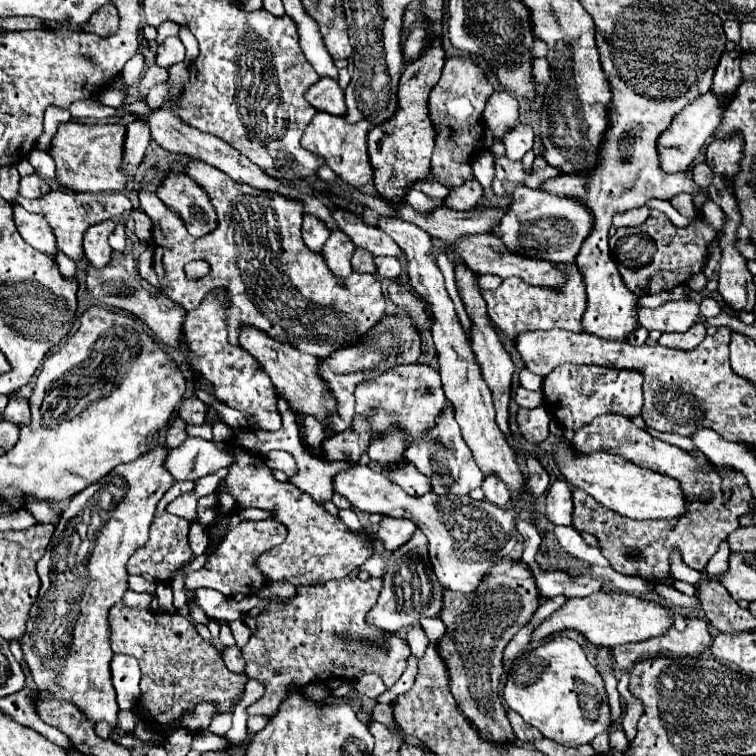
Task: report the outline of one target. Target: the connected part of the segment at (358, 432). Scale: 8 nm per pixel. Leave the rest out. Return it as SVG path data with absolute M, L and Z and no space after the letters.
M354 417L354 427L324 441L324 461L358 461L368 445L370 425L364 421L364 417Z

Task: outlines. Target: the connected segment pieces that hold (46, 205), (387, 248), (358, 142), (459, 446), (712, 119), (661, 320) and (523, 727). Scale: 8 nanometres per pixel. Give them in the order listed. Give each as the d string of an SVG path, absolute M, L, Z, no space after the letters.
M48 191L46 195L38 197L38 199L24 199L22 195L16 197L16 203L22 205L24 209L32 211L32 213L40 213L46 217L46 221L50 223L54 235L56 235L56 243L58 247L74 261L82 259L84 249L82 249L82 237L84 231L94 225L94 223L102 223L106 219L118 219L124 211L132 209L130 199L124 193L74 193L74 191Z
M334 209L332 219L340 231L344 231L356 243L356 247L362 247L372 255L402 255L400 247L396 247L396 243L384 231L366 225L348 209Z
M316 113L310 125L306 127L302 135L302 147L310 149L316 155L324 155L328 159L328 167L346 183L352 187L362 187L372 179L372 165L368 159L368 149L366 149L366 139L368 139L370 123L368 121L358 121L358 123L348 123L344 117L334 117L328 113Z
M444 407L436 421L436 427L432 427L426 433L426 437L422 437L418 443L408 445L406 457L418 467L418 471L426 473L432 479L432 491L436 493L468 495L484 481L482 471L476 467L476 461L472 459L472 451L468 451L468 445L460 435L460 427L456 427L456 419L452 419L452 407Z
M708 91L708 93L704 93L704 95L700 95L700 97L696 97L694 101L690 101L674 119L672 119L672 123L670 123L670 127L660 135L660 141L658 141L658 155L660 155L660 167L666 171L666 173L678 173L678 171L688 171L688 167L698 159L698 155L700 155L700 151L702 151L702 147L708 143L708 139L714 135L714 129L720 125L720 121L722 121L722 115L724 115L724 111L726 111L726 107L728 107L728 103L732 101L736 97L736 93L732 95L732 97L718 97L716 93L712 93L712 91Z
M690 299L666 301L664 305L660 305L656 309L640 309L640 313L638 313L638 323L642 327L646 327L648 331L658 329L660 333L666 333L666 331L684 333L698 319L700 319L698 303L694 303Z
M506 709L506 715L508 715L508 721L510 721L510 725L512 725L512 729L514 729L514 733L516 733L516 737L518 737L520 741L532 743L532 739L542 739L540 731L536 731L532 725L524 723L522 717L520 717L516 711Z

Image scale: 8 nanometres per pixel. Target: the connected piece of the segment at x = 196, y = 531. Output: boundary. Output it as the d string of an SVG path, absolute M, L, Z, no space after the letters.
M192 523L190 527L190 547L194 555L202 555L208 547L208 529L200 523Z

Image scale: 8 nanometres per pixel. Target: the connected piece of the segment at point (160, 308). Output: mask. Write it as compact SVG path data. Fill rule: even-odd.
M132 255L112 257L108 267L104 267L104 269L96 269L96 267L88 265L86 275L88 275L88 291L92 293L94 299L98 299L102 305L110 305L114 309L120 309L120 311L126 311L126 313L138 317L154 331L154 335L158 339L162 339L168 347L178 349L180 323L184 321L186 313L182 313L180 307L176 307L176 303L172 303L170 299L164 299L164 295L160 291L152 291L152 287L148 287L148 283L144 283L144 279L140 279L140 275L136 271L136 259Z

